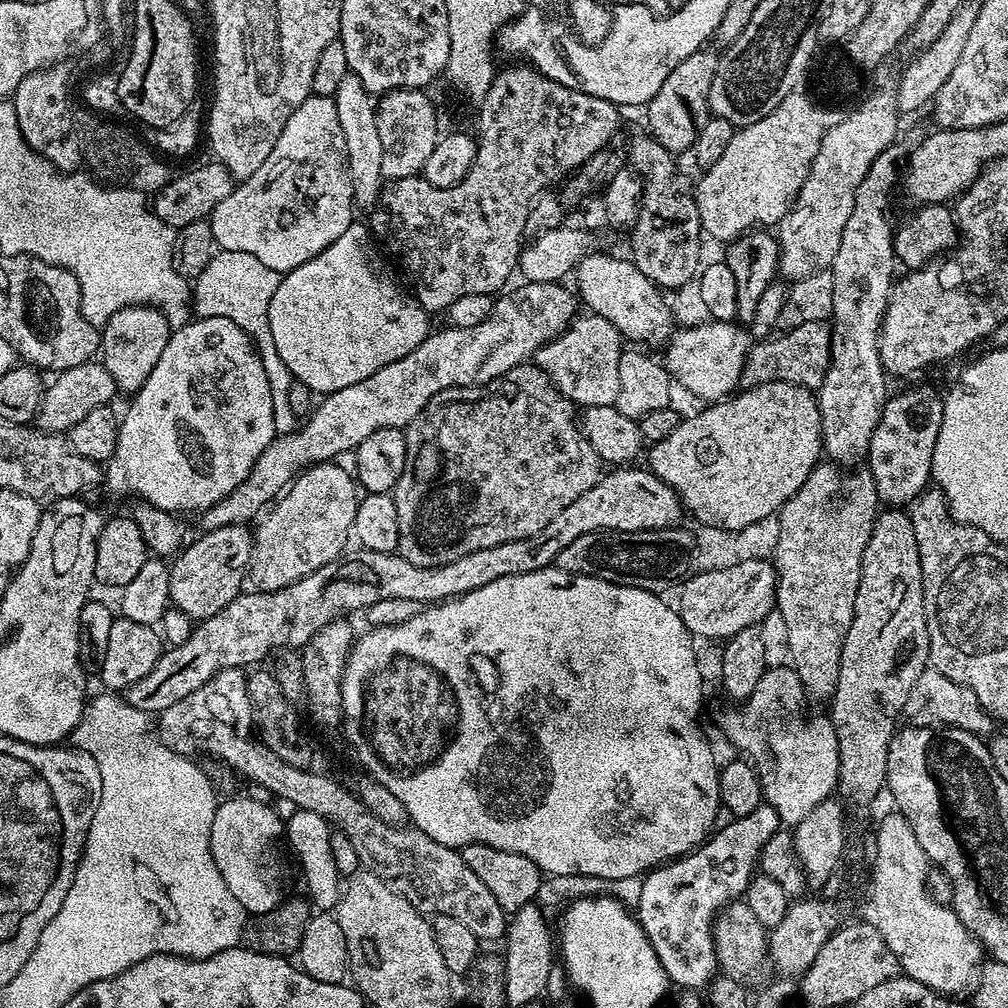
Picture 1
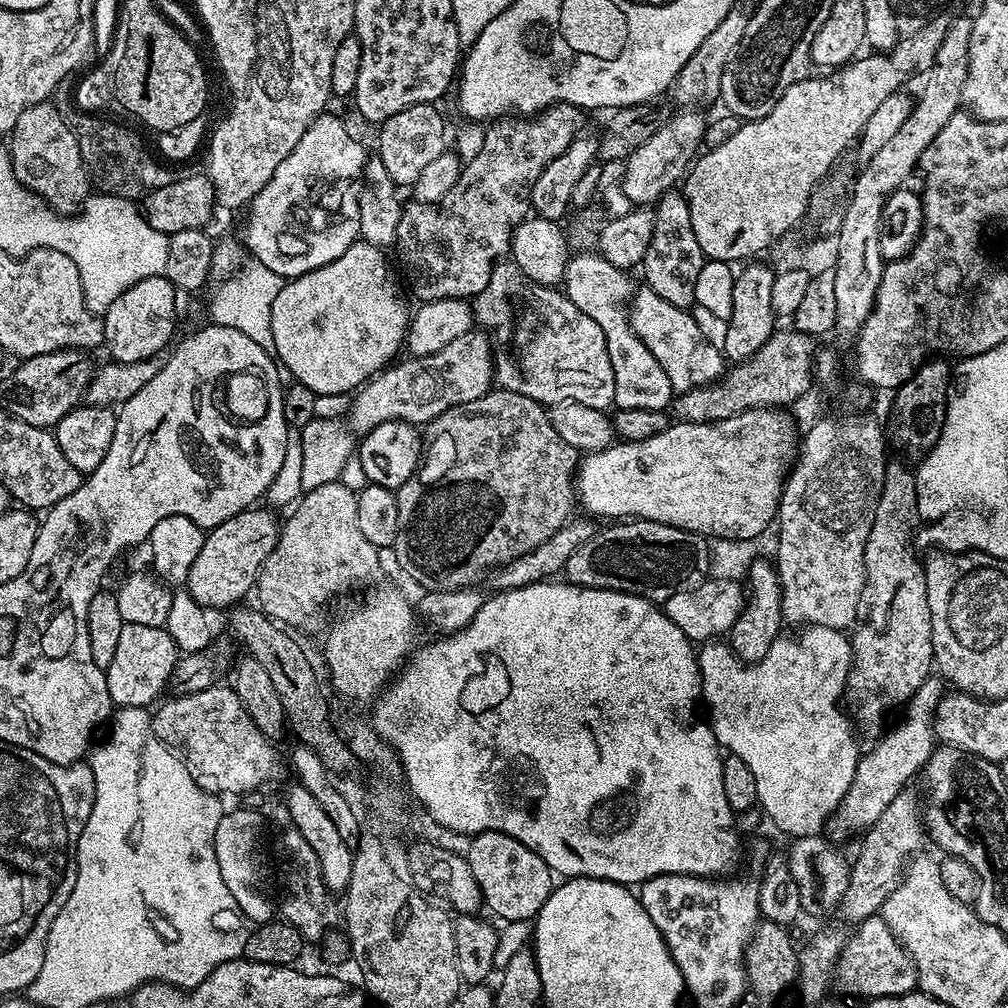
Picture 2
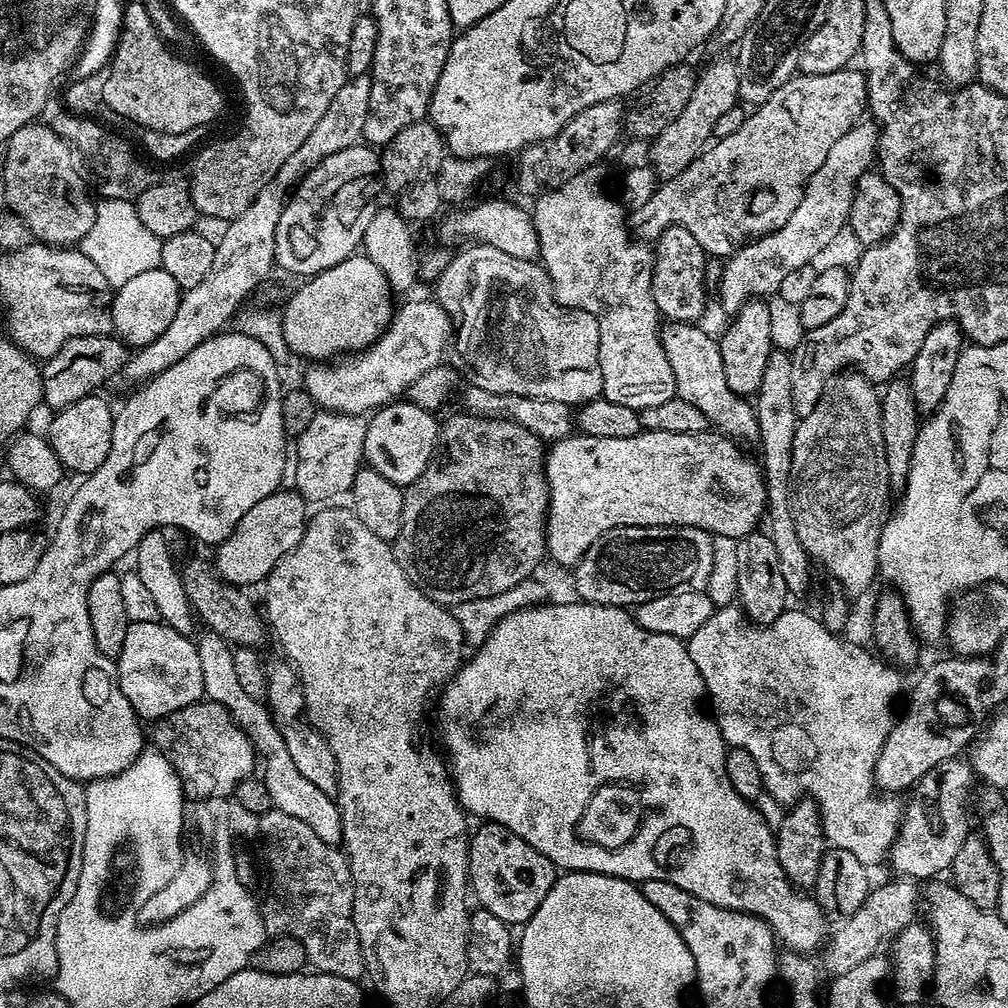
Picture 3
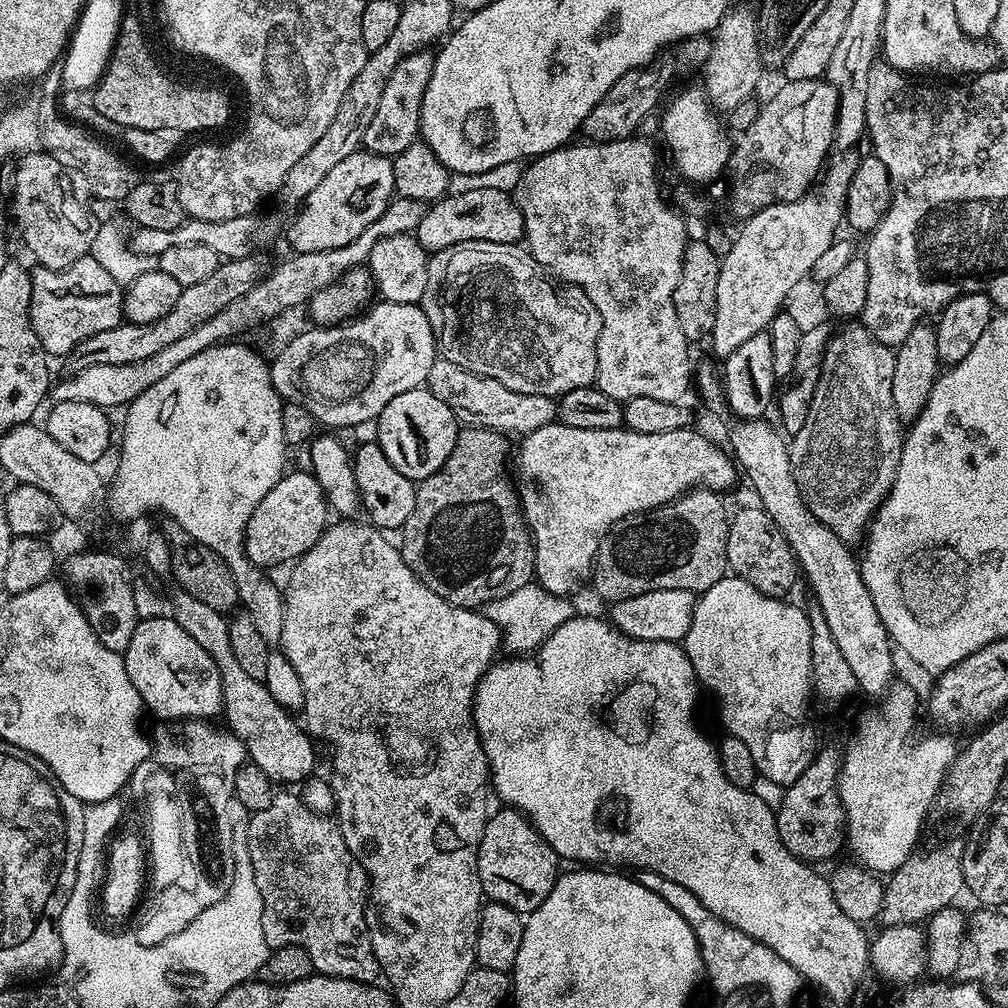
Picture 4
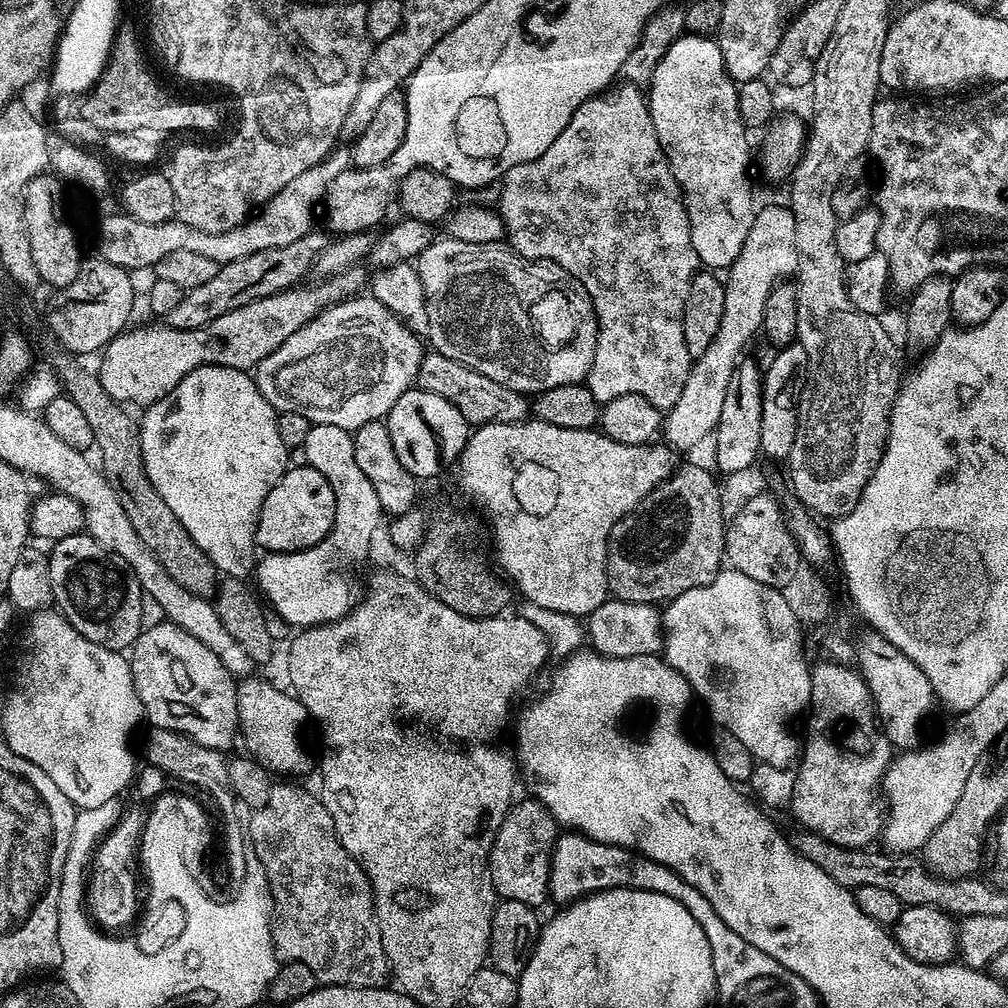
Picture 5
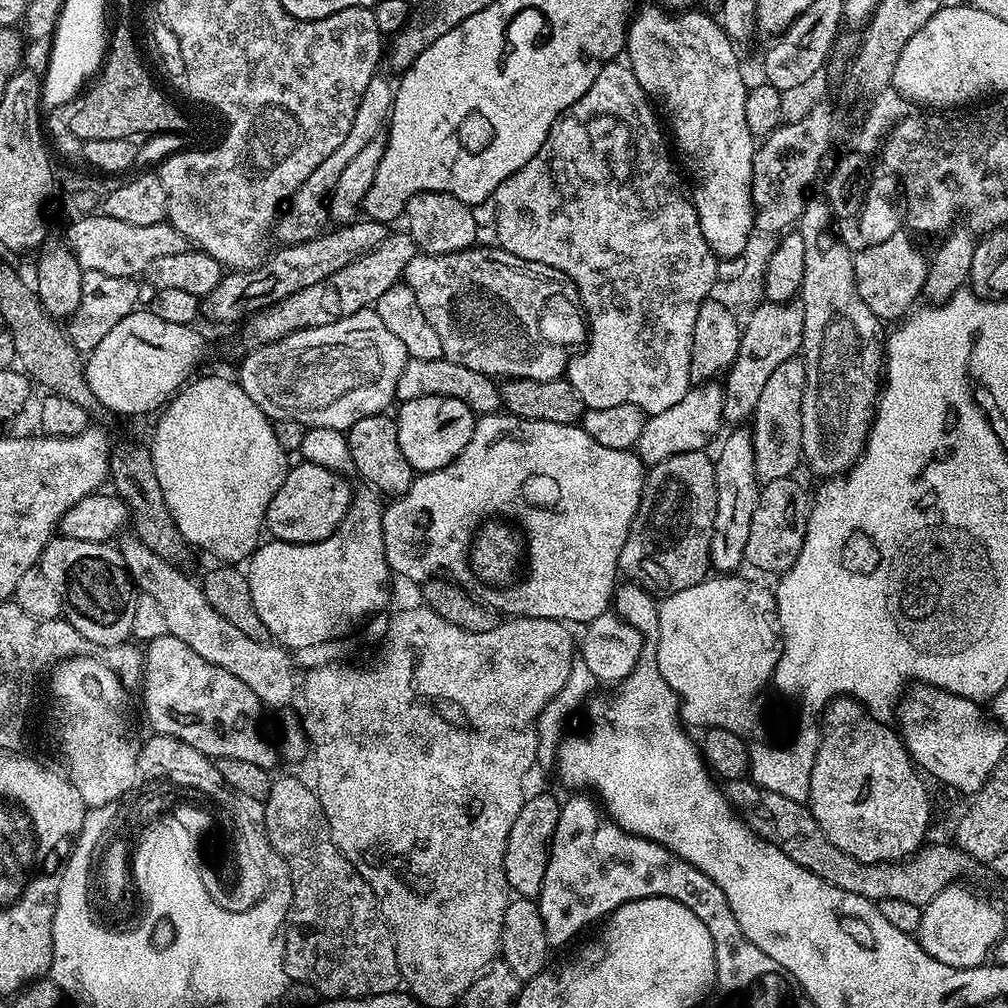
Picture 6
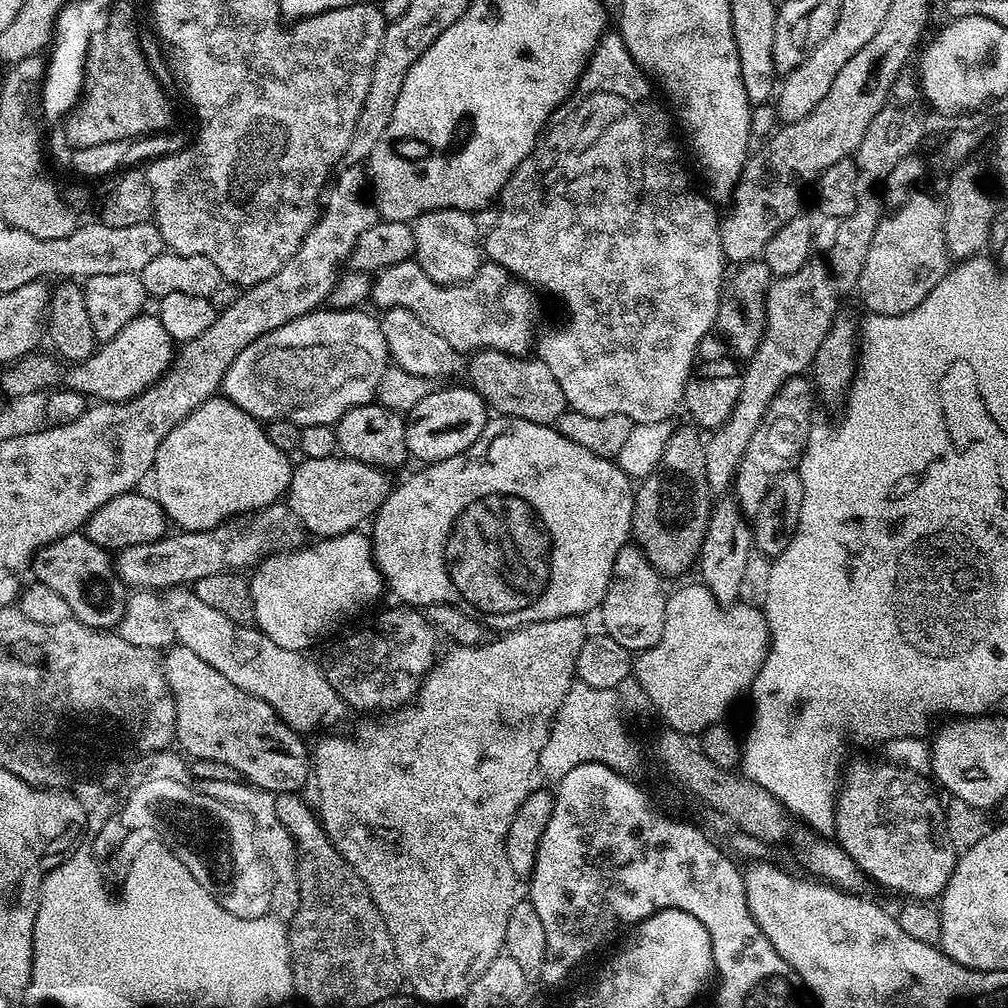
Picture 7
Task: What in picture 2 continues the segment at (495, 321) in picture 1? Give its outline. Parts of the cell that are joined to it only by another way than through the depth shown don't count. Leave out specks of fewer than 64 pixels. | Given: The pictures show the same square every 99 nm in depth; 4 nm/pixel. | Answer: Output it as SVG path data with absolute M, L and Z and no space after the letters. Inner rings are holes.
M479 330L470 331L462 338L454 338L454 342L450 342L450 346L442 346L442 350L438 350L434 354L407 359L401 359L385 368L355 393L356 401L352 404L352 413L348 418L346 417L353 433L369 432L374 430L374 426L387 420L405 420L408 424L426 426L450 406L462 402L474 402L474 398L482 398L494 384L494 348L489 337L487 340Z

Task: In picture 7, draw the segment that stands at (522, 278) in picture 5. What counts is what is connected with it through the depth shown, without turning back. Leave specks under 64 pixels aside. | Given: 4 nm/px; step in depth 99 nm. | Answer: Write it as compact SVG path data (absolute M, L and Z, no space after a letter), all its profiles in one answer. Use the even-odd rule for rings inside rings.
M415 259L400 262L398 266L390 266L375 277L372 283L371 303L376 303L380 310L386 308L405 308L413 312L416 317L434 334L446 338L450 346L461 354L490 350L502 350L511 356L527 357L533 351L534 341L537 339L536 319L540 316L540 304L536 301L537 293L529 285L513 278L500 264L491 262L481 263L480 269L463 284L439 284L434 282L422 270L422 266Z

